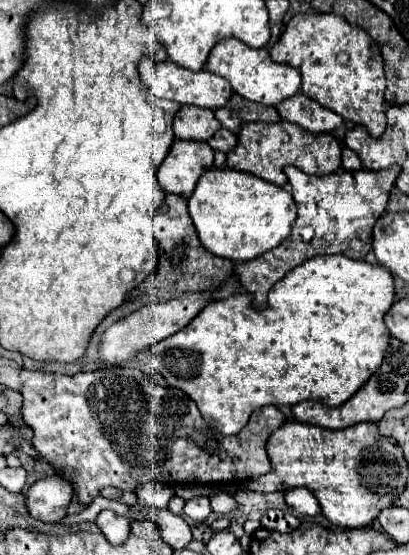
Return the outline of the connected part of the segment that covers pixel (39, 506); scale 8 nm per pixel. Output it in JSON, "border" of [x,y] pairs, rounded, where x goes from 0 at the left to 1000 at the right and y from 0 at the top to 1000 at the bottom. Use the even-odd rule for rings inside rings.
{"border":[[[149,856],[86,867],[66,885],[66,917],[81,935],[105,942],[144,942],[164,928],[178,877]]]}

